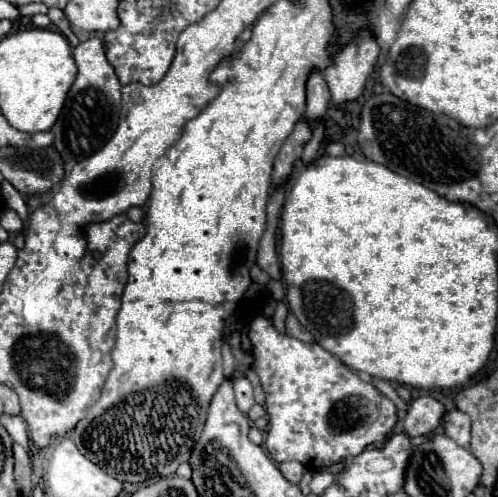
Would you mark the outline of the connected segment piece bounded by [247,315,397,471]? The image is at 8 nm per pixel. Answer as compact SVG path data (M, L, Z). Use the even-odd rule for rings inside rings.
M257 315L249 323L247 337L253 345L253 371L259 375L265 391L265 409L269 413L269 431L265 447L277 461L299 461L311 471L329 467L345 457L359 455L367 445L385 441L387 433L397 423L397 409L391 399L381 395L371 383L359 379L353 369L343 365L337 357L325 351L319 343L303 343L295 337L279 333L269 317Z

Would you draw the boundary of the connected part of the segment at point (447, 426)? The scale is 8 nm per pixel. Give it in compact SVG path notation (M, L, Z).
M455 409L445 413L443 417L443 429L445 435L451 437L457 445L469 449L469 441L471 441L471 419L467 413Z

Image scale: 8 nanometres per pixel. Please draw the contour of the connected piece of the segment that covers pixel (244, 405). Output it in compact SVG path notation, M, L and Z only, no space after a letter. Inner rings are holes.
M247 377L235 379L233 389L235 389L235 401L237 401L237 407L239 407L243 413L247 413L247 411L255 405L255 401L253 401L253 387L251 387L249 379L247 379Z

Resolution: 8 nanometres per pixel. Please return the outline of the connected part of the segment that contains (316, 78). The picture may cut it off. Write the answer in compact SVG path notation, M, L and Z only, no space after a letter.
M315 69L307 79L307 111L305 111L305 117L313 119L313 121L323 119L327 105L329 105L329 99L331 99L329 87L327 87L325 79L321 77L321 73Z

